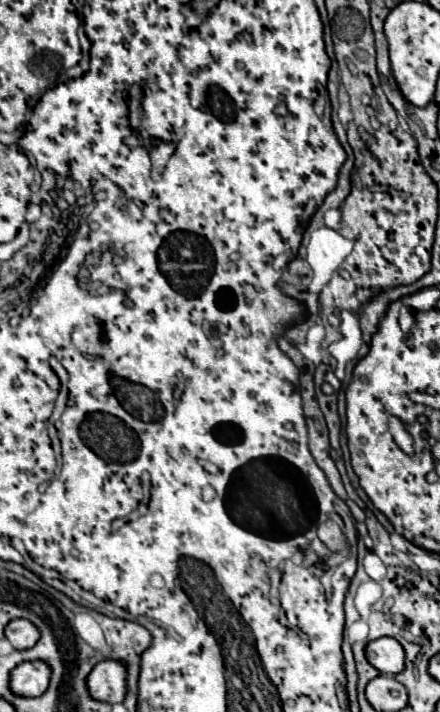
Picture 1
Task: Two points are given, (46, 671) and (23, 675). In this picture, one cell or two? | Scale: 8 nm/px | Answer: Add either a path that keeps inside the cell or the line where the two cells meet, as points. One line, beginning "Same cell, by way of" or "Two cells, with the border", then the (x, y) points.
Same cell, by way of (34, 674)

